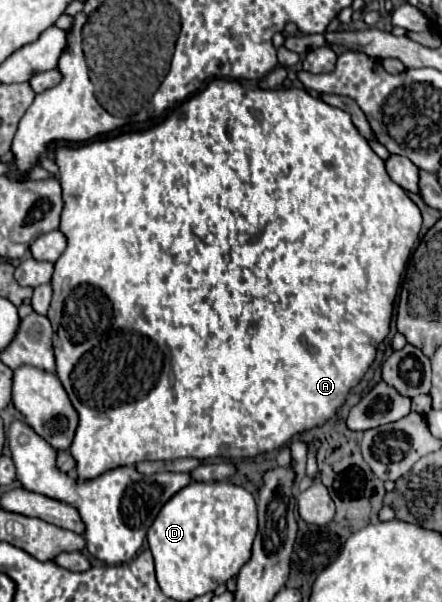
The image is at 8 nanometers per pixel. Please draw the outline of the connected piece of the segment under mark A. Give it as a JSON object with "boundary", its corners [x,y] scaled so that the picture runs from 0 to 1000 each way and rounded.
{"boundary":[[[480,131],[452,154],[421,164],[412,174],[403,174],[367,204],[326,214],[326,218],[290,218],[271,221],[249,231],[208,234],[181,244],[127,244],[127,274],[136,281],[136,307],[140,307],[140,367],[136,384],[145,387],[154,410],[136,424],[136,430],[122,437],[122,457],[118,457],[118,507],[109,517],[109,530],[122,543],[122,590],[127,590],[127,623],[140,633],[172,686],[176,686],[176,709],[167,733],[158,739],[158,756],[172,766],[172,786],[176,799],[204,799],[222,789],[281,776],[281,772],[308,772],[317,766],[380,766],[380,762],[412,762],[412,759],[443,759],[443,762],[484,762],[498,759],[507,749],[520,749],[534,743],[534,759],[579,759],[584,752],[615,749],[638,743],[656,733],[661,723],[683,719],[688,713],[706,713],[715,706],[729,706],[738,696],[747,696],[769,673],[783,663],[783,653],[814,633],[814,626],[828,620],[837,603],[846,600],[851,576],[873,563],[882,550],[882,527],[891,513],[896,493],[919,450],[923,427],[930,425],[941,404],[941,394],[950,387],[955,357],[941,337],[919,324],[919,317],[896,307],[882,291],[873,287],[869,267],[842,251],[833,234],[810,221],[810,214],[796,208],[796,198],[783,184],[751,178],[733,171],[729,164],[701,158],[692,148],[643,146],[631,148],[552,148],[538,135],[520,131]]]}

